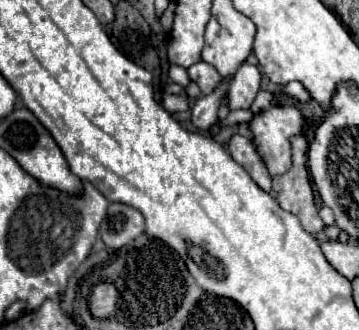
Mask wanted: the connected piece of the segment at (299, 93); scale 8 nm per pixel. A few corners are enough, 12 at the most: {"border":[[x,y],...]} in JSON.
{"border":[[297,81],[283,89],[287,97],[307,103],[311,99],[305,87]]}

